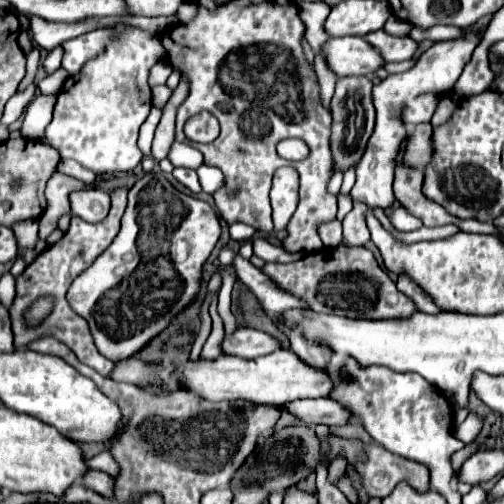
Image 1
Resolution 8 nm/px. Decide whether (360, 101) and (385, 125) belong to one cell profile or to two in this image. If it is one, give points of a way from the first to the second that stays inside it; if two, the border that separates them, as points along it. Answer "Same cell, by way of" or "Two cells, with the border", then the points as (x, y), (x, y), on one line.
Two cells, with the border (357, 165), (362, 159), (369, 139), (375, 130), (376, 113), (373, 103), (373, 86)

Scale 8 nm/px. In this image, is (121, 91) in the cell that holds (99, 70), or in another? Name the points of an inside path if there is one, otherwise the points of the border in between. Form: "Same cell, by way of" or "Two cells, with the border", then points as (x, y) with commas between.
Same cell, by way of (115, 75)

